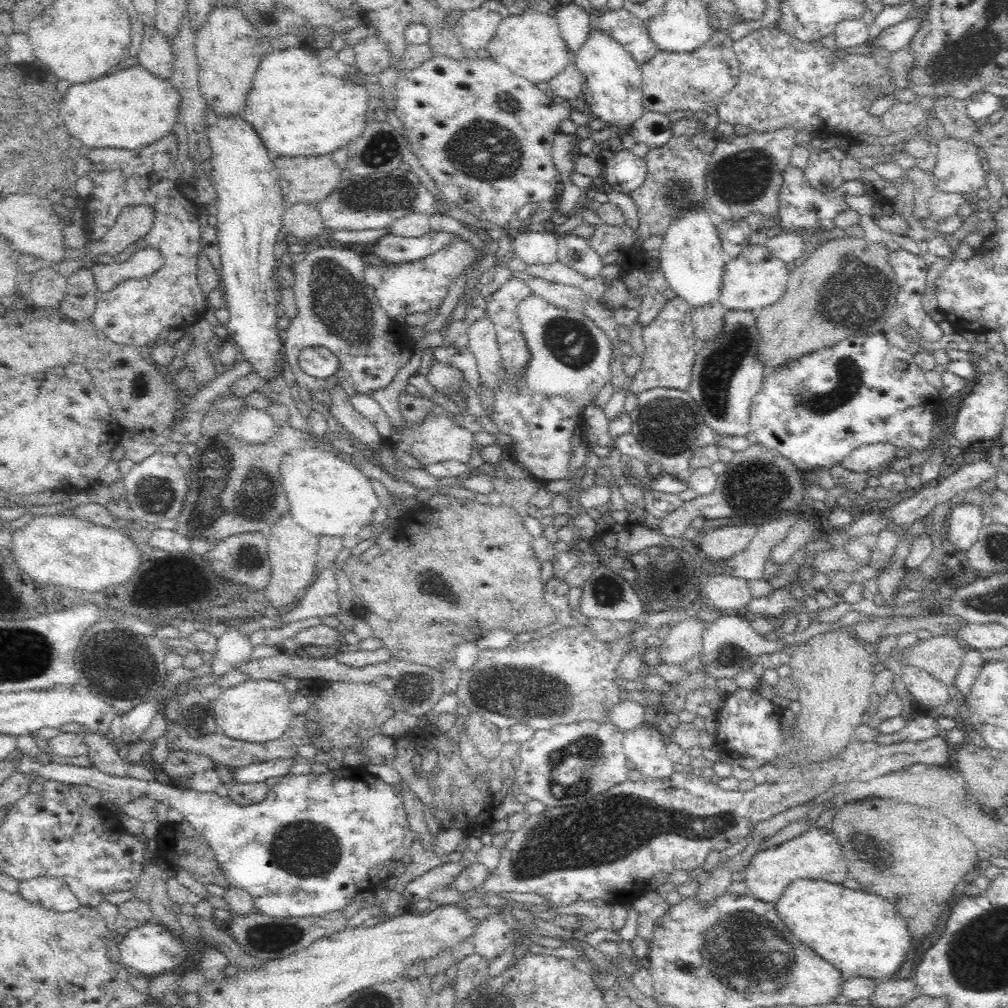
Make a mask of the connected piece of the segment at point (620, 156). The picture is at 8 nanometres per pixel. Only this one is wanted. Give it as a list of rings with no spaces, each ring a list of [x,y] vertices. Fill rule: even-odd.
[[[622,148],[614,155],[609,155],[605,164],[605,180],[614,191],[629,194],[644,184],[647,164],[644,158]]]

